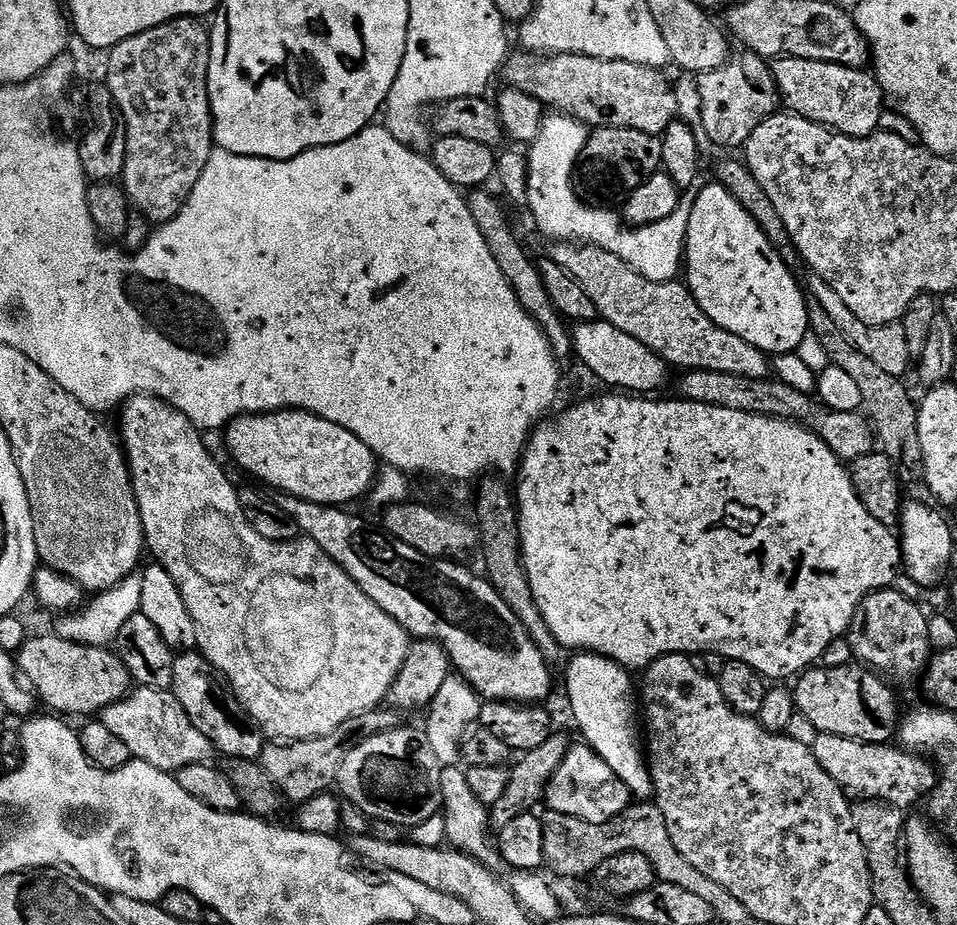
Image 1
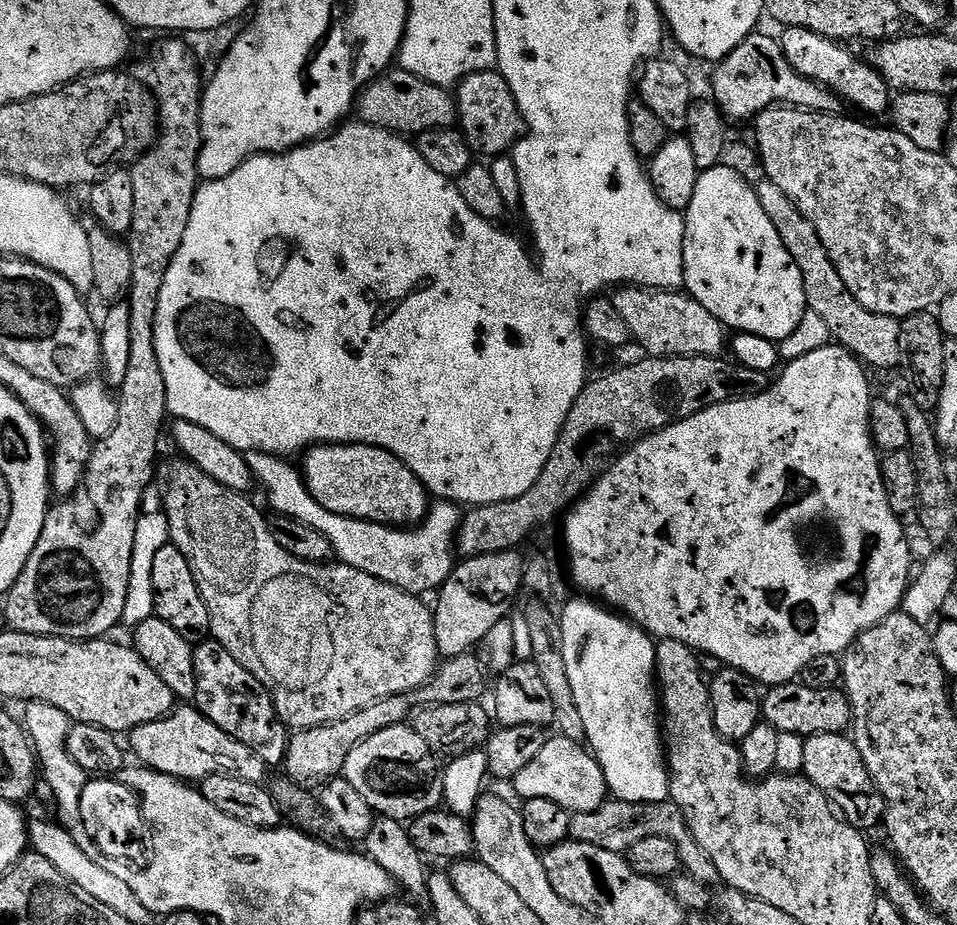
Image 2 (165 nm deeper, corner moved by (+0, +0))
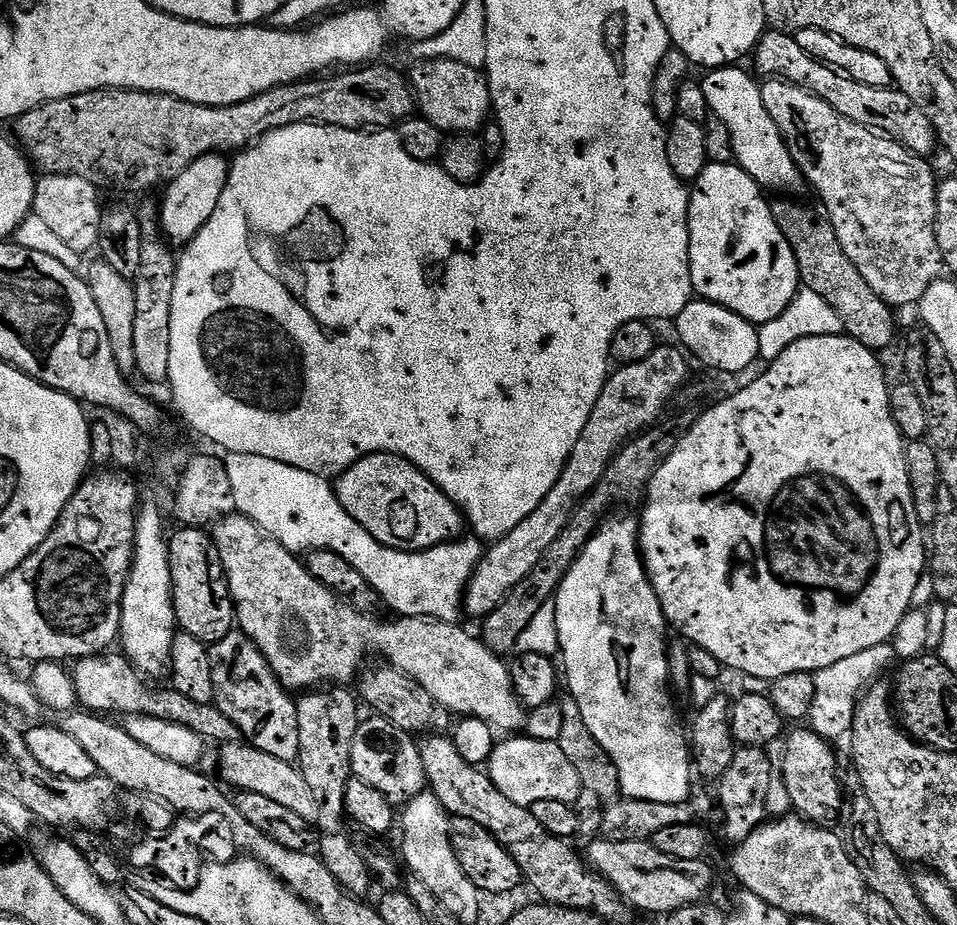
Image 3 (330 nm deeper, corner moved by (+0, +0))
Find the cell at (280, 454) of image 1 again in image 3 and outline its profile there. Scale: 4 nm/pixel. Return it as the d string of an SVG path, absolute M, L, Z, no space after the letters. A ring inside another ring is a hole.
M389 452L361 456L334 484L338 502L369 534L388 548L425 552L459 537L462 513L451 498L409 460Z

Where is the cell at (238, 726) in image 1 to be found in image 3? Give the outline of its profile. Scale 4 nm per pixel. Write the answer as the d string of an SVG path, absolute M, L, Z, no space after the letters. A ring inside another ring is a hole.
M233 630L222 638L222 642L211 645L210 670L214 678L214 701L216 708L238 726L241 737L262 754L282 758L282 762L296 762L300 759L298 750L298 714L296 700L289 689L280 683L266 662L262 650L246 633Z

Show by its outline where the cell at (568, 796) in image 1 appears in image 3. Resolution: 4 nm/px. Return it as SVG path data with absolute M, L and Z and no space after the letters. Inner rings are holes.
M524 734L501 739L486 763L486 771L494 786L498 786L498 790L502 790L510 802L523 808L531 808L534 802L551 800L575 805L576 799L582 796L578 770L570 766L566 754L562 754L560 745L556 742L530 740Z

